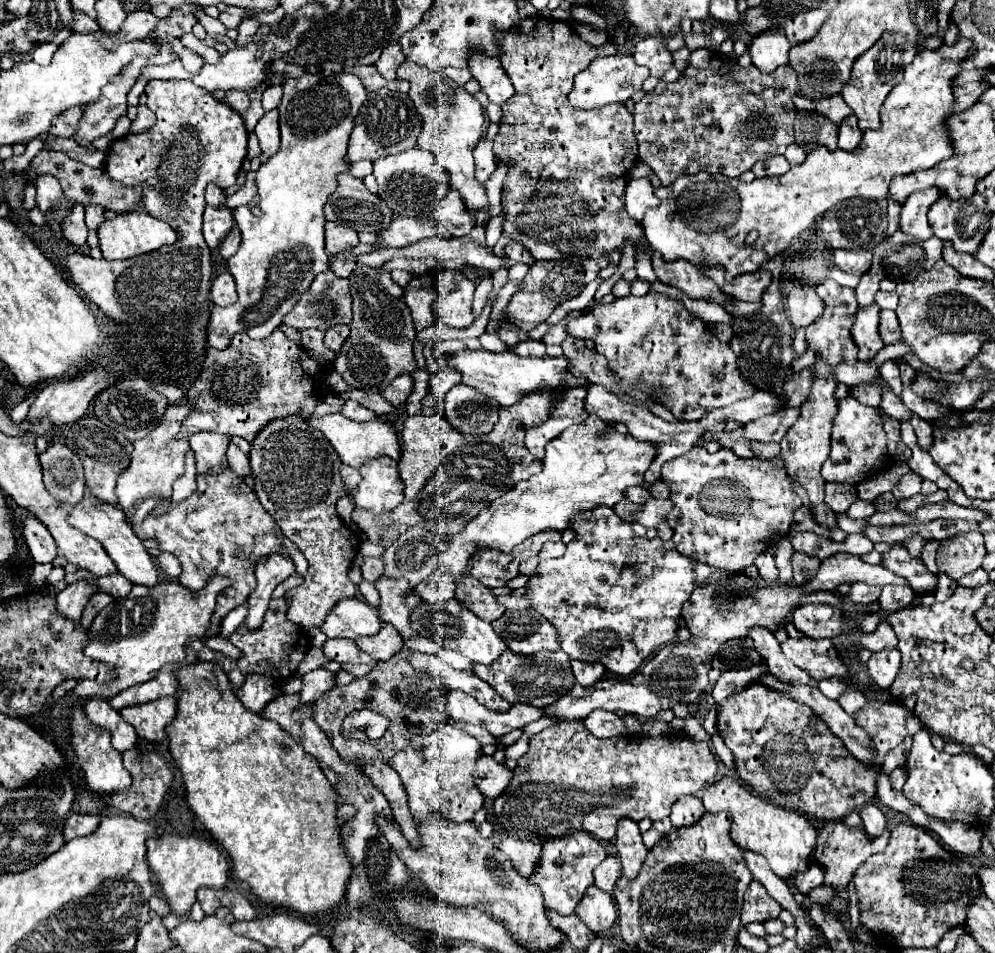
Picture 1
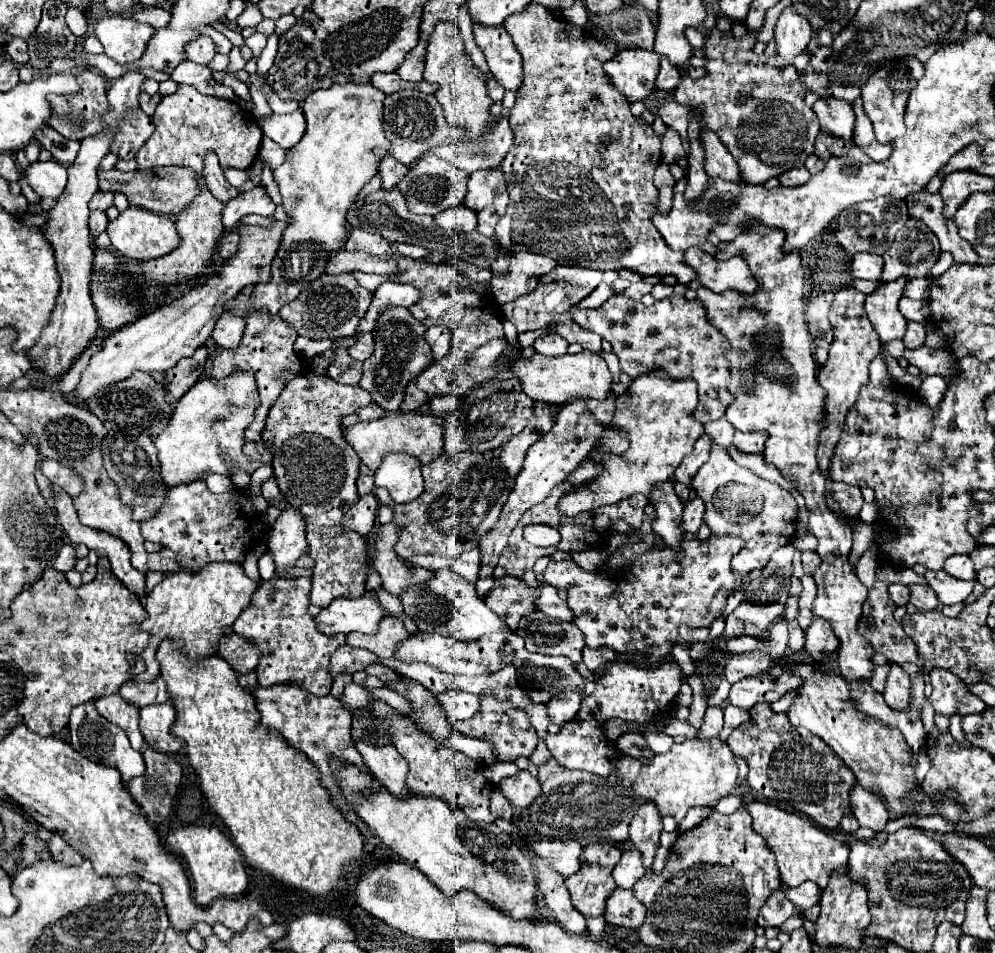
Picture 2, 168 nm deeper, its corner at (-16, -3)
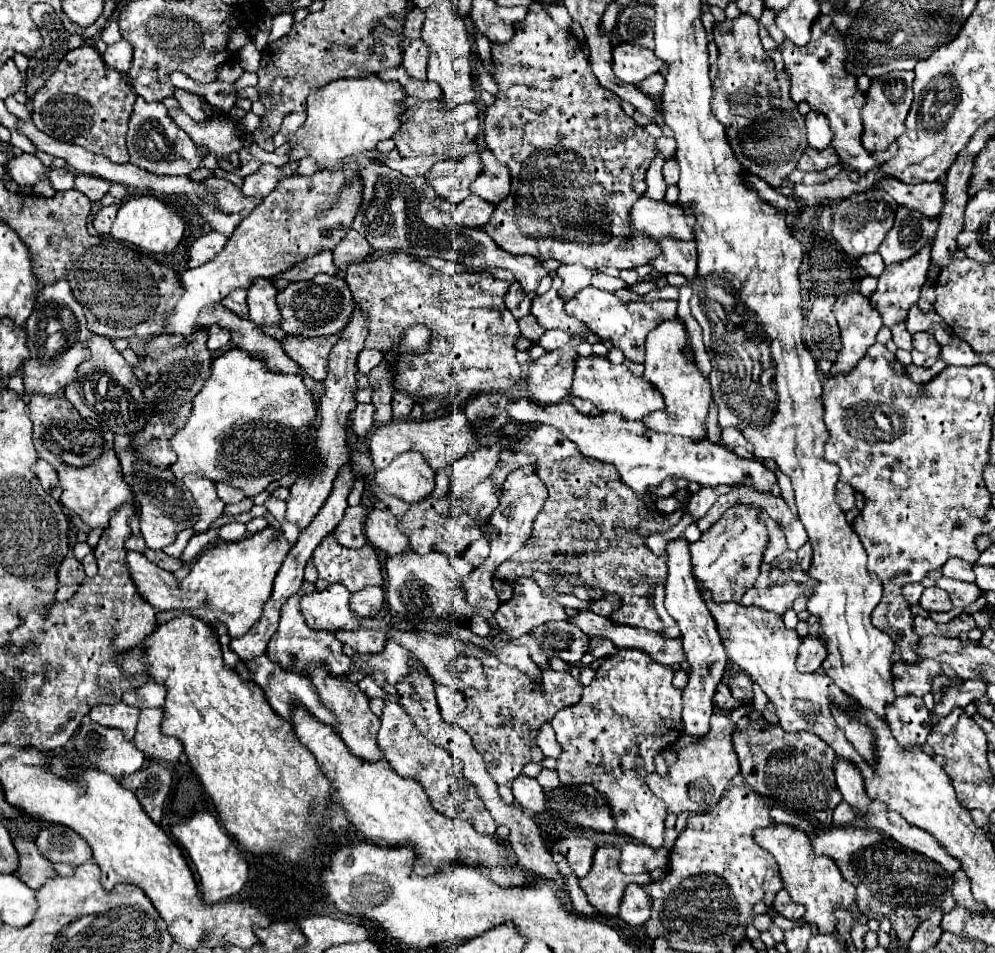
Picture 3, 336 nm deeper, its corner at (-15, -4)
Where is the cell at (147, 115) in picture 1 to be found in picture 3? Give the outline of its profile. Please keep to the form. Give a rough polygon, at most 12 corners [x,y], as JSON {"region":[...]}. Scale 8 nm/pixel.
{"region":[[121,39],[107,47],[103,61],[127,73],[133,59],[133,47]]}

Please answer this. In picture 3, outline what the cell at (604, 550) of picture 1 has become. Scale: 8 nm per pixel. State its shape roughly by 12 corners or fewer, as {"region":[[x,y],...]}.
{"region":[[733,505],[693,545],[715,601],[741,601],[769,533],[757,505]]}

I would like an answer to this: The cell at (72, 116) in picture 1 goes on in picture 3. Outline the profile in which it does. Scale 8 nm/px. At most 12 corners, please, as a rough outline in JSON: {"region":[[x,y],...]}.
{"region":[[93,45],[33,97],[53,139],[127,163],[137,95]]}

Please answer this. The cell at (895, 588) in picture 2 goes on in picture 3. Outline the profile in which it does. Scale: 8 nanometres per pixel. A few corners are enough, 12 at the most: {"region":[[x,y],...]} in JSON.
{"region":[[921,583],[905,585],[903,597],[909,603],[919,603],[923,593]]}

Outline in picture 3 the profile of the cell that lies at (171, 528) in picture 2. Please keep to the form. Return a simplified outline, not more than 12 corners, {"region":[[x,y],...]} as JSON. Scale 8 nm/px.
{"region":[[185,475],[201,511],[193,529],[203,533],[223,513],[215,483],[199,475]]}

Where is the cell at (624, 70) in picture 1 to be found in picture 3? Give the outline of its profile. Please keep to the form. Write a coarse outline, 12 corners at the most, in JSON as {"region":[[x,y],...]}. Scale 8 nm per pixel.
{"region":[[641,43],[613,49],[613,71],[639,83],[665,63]]}

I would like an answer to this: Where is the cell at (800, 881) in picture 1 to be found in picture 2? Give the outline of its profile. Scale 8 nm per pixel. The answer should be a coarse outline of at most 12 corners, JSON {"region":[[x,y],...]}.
{"region":[[804,882],[786,888],[788,900],[802,910],[818,904],[820,886]]}

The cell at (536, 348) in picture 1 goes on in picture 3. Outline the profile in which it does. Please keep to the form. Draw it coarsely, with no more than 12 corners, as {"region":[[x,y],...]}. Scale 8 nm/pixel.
{"region":[[545,331],[541,343],[547,351],[555,351],[571,339],[569,333]]}

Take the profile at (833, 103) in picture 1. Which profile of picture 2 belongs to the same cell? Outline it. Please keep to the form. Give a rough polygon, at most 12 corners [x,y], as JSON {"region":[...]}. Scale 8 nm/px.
{"region":[[820,98],[812,108],[824,132],[852,140],[852,102]]}

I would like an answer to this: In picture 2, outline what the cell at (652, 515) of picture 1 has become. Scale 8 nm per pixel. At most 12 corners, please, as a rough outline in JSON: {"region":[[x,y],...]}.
{"region":[[700,498],[684,504],[680,528],[686,534],[696,534],[704,502]]}

